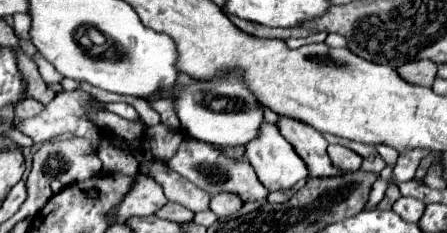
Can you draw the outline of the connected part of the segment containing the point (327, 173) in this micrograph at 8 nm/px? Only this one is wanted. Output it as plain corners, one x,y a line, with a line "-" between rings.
280,117
278,129
306,163
308,177
336,177
344,173
330,163
330,157
326,155
328,141
322,137
322,133
308,125
300,125
300,121
292,121
290,117

